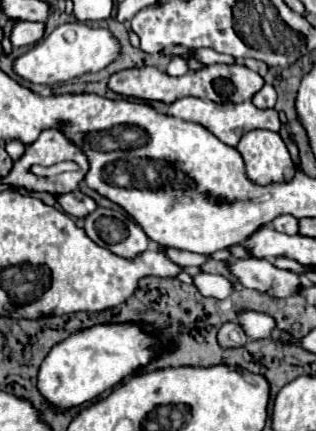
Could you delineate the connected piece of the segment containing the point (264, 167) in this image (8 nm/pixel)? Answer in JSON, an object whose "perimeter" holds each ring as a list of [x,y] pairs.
{"perimeter":[[[265,129],[249,131],[235,149],[245,161],[247,177],[257,185],[283,183],[295,175],[295,165],[279,133]]]}

